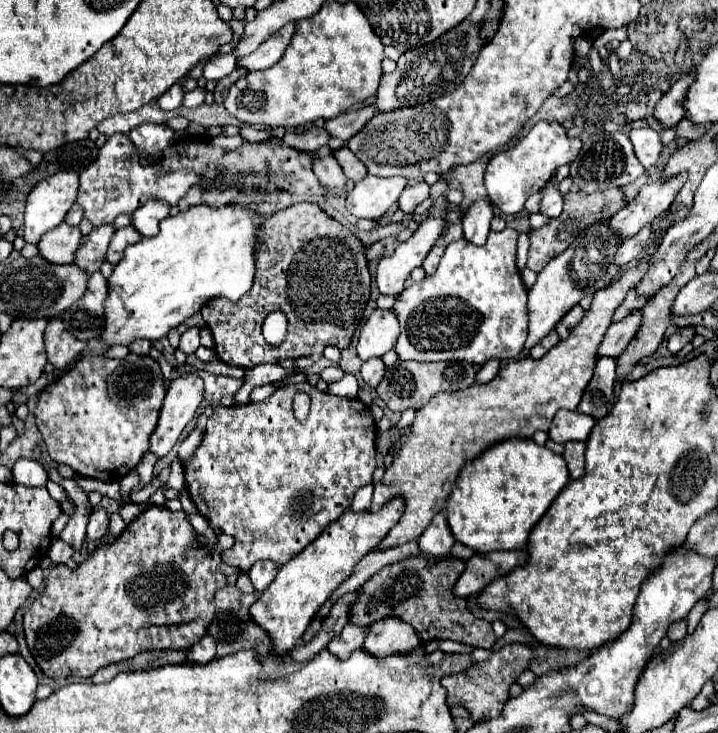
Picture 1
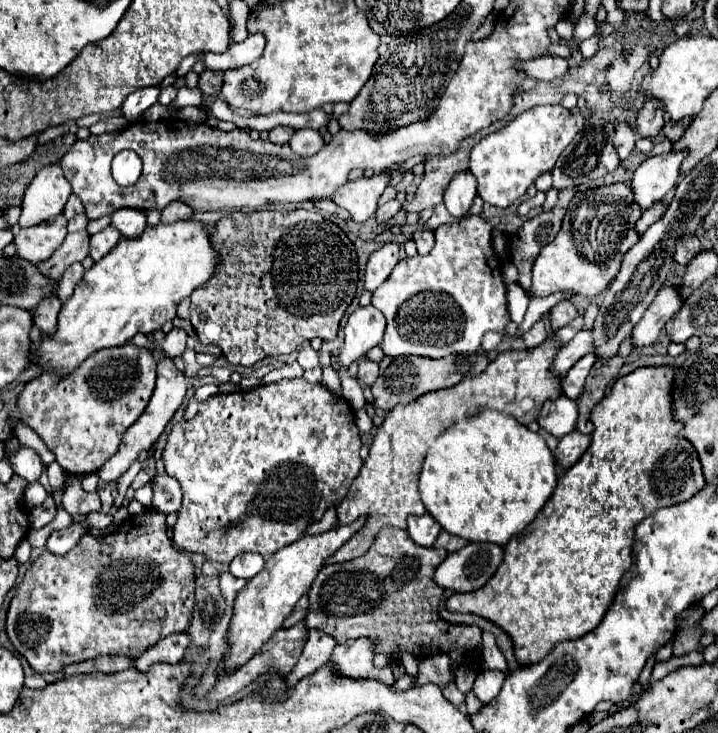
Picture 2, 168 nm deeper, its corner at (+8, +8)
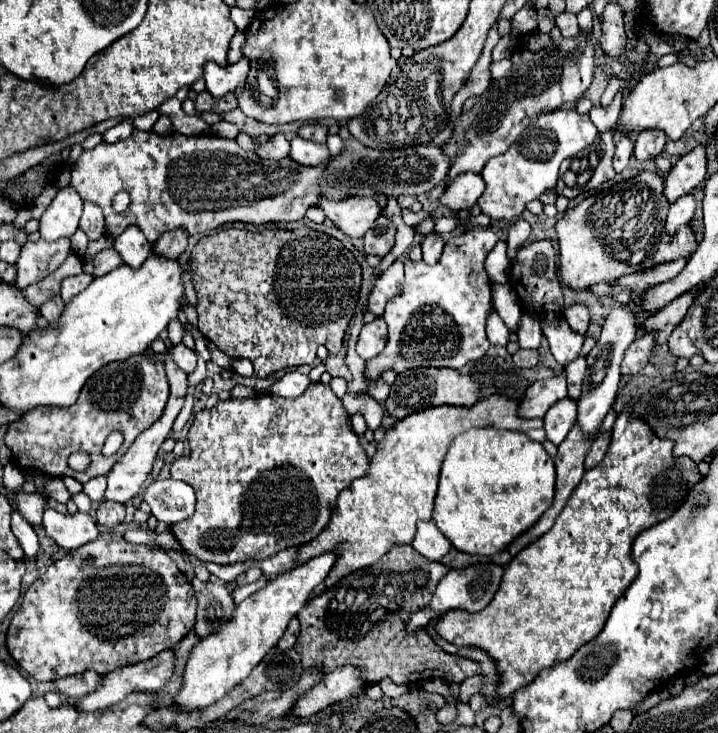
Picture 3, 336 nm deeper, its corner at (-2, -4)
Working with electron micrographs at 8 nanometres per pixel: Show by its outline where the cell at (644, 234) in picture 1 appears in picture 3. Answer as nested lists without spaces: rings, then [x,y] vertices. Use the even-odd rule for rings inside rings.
[[[687,194],[687,196],[681,196],[681,198],[669,208],[669,214],[667,214],[667,220],[665,220],[667,234],[673,236],[679,226],[689,224],[689,220],[693,218],[693,214],[695,214],[695,198],[689,196],[689,194]]]

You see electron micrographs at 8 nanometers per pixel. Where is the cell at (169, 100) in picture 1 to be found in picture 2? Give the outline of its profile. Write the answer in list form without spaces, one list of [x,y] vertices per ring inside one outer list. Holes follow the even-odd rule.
[[[145,88],[141,92],[133,92],[123,104],[121,104],[121,112],[123,118],[127,118],[129,122],[137,122],[137,118],[151,108],[159,98],[159,88]]]

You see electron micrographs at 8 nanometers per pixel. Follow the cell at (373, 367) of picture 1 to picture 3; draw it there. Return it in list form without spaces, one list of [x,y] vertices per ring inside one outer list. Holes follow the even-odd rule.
[[[379,378],[379,380],[367,380],[367,392],[369,392],[375,400],[383,402],[383,400],[389,396],[389,384],[385,384],[381,378]]]

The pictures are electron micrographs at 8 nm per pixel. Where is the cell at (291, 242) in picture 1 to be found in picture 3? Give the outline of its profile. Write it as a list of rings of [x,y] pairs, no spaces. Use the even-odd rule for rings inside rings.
[[[307,226],[297,228],[297,230],[263,230],[263,232],[251,232],[251,230],[239,230],[239,228],[229,228],[229,230],[219,230],[213,236],[201,238],[191,254],[191,264],[189,264],[191,276],[193,276],[193,286],[197,292],[197,316],[199,316],[199,332],[213,342],[221,352],[225,352],[229,358],[249,358],[255,366],[255,376],[257,378],[267,378],[273,372],[289,370],[301,364],[313,364],[315,352],[321,344],[327,346],[331,354],[339,354],[343,348],[343,336],[345,330],[355,314],[357,300],[359,300],[359,290],[361,290],[361,266],[357,258],[337,240],[331,238],[323,232],[311,230]]]

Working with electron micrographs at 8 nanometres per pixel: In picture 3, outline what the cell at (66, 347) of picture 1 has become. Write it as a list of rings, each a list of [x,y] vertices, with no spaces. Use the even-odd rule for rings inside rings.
[[[55,296],[55,298],[47,300],[45,304],[41,304],[39,312],[41,312],[41,316],[47,318],[47,322],[51,324],[51,322],[57,322],[57,320],[59,320],[59,316],[63,314],[63,308],[65,308],[65,302],[61,300],[61,296]]]

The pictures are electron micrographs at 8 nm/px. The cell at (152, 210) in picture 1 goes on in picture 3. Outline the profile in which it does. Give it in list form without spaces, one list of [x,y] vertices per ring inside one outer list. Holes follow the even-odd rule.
[[[135,226],[127,228],[121,236],[117,236],[113,248],[123,256],[123,262],[131,268],[139,268],[151,254],[151,244],[143,236],[141,228]]]

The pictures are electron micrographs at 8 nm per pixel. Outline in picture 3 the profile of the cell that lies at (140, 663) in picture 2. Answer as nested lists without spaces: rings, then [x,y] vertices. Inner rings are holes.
[[[163,650],[161,654],[157,654],[155,658],[143,662],[143,664],[133,664],[133,666],[125,666],[125,668],[119,668],[119,670],[113,670],[109,674],[105,674],[105,680],[101,684],[99,690],[83,696],[77,706],[81,710],[87,710],[87,712],[93,712],[93,710],[103,710],[111,704],[117,704],[121,702],[129,692],[157,692],[159,688],[163,688],[167,684],[167,680],[171,680],[171,672],[175,672],[175,654],[173,650]]]

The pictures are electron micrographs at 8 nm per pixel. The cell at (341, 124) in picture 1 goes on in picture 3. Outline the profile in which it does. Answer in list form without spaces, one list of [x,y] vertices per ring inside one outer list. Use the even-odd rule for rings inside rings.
[[[305,124],[297,130],[297,136],[303,136],[305,140],[325,142],[327,140],[327,126],[323,126],[323,124]]]

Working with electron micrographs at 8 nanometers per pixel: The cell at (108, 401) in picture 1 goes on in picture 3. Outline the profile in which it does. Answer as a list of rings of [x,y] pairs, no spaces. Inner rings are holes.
[[[133,356],[127,358],[123,362],[111,362],[107,366],[103,366],[99,372],[95,372],[95,376],[91,376],[87,380],[87,384],[83,386],[79,400],[69,406],[69,408],[55,408],[55,406],[39,406],[33,408],[31,412],[25,412],[19,420],[11,422],[5,434],[5,444],[7,448],[13,452],[13,464],[21,470],[29,470],[31,474],[49,474],[49,476],[71,476],[79,482],[87,482],[91,478],[97,476],[107,476],[109,470],[113,468],[113,464],[127,452],[127,448],[133,444],[133,440],[147,430],[155,420],[159,420],[159,416],[163,414],[163,408],[167,404],[167,396],[169,396],[169,384],[167,384],[167,376],[165,376],[165,368],[163,362],[159,360],[159,356]],[[113,430],[121,430],[125,434],[125,442],[123,446],[113,454],[113,456],[103,456],[103,444],[105,438],[113,432]],[[73,452],[85,452],[91,456],[91,464],[85,472],[75,472],[69,466],[69,456]]]

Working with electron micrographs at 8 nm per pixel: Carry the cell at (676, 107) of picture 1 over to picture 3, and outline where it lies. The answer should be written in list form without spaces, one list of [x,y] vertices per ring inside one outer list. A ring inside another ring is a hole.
[[[647,130],[647,132],[641,132],[637,136],[637,142],[635,142],[635,158],[645,162],[645,160],[655,160],[663,150],[665,150],[665,144],[667,144],[667,136],[665,132],[655,132],[655,130]]]

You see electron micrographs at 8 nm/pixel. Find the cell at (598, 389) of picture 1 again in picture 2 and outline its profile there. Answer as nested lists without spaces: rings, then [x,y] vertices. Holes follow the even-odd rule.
[[[587,354],[579,362],[575,362],[573,368],[561,378],[561,392],[567,398],[575,400],[583,392],[583,384],[585,384],[585,378],[587,378],[591,366],[593,366],[593,354]]]

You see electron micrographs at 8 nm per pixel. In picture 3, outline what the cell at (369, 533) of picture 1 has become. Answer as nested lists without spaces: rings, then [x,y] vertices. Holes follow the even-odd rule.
[[[327,552],[313,560],[307,560],[299,566],[295,566],[289,572],[279,574],[273,580],[267,580],[267,584],[245,598],[237,608],[235,616],[219,628],[215,634],[203,638],[193,652],[189,654],[187,666],[185,666],[185,678],[179,694],[175,696],[175,702],[179,708],[191,710],[191,708],[205,708],[207,704],[213,704],[215,700],[221,700],[235,684],[243,682],[249,672],[263,660],[263,656],[277,646],[279,638],[287,630],[289,622],[299,614],[299,610],[307,604],[313,588],[325,580],[329,570],[333,568],[337,560],[337,554]]]

